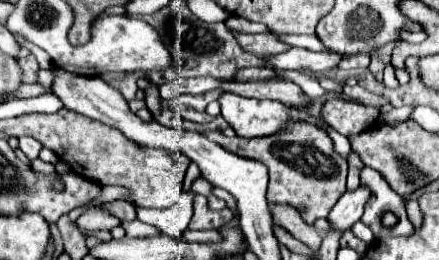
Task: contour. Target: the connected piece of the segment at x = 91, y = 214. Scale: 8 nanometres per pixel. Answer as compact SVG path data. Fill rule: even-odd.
M99 208L83 212L77 220L77 228L83 232L83 236L89 236L91 232L97 232L97 230L111 230L115 226L117 226L117 218Z

